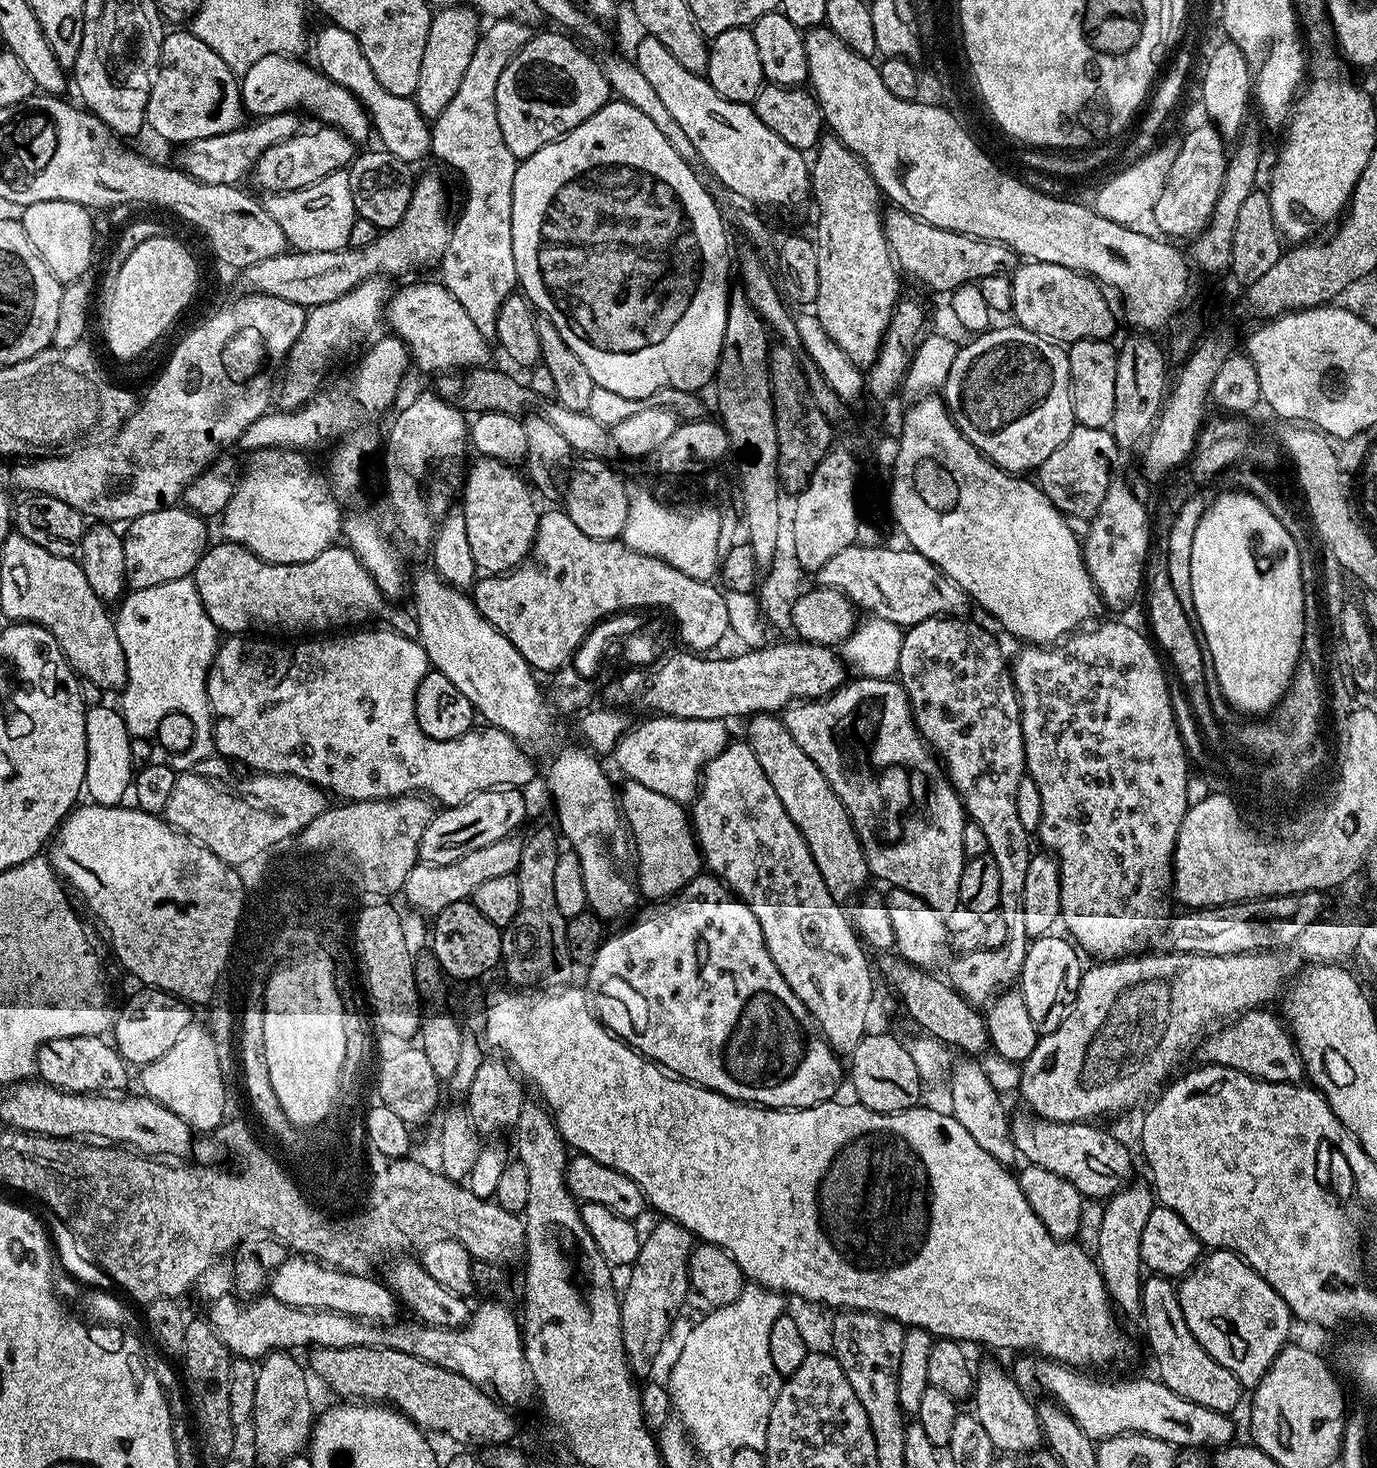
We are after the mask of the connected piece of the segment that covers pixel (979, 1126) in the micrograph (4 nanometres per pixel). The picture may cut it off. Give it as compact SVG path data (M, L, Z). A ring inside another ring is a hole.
M960 1058L951 1065L950 1075L947 1077L948 1096L952 1099L950 1114L958 1122L962 1122L962 1127L966 1129L966 1134L990 1154L999 1164L1012 1166L1018 1160L1016 1146L1011 1136L1011 1119L1009 1113L1004 1113L1002 1094L991 1085L987 1078L981 1061L976 1058Z

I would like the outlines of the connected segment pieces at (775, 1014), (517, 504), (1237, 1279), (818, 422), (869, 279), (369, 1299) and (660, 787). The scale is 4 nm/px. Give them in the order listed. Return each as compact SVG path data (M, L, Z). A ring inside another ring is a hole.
M701 874L694 877L676 895L670 896L666 900L648 902L643 906L644 909L641 907L631 917L632 924L626 925L621 932L616 932L613 936L612 933L605 935L594 958L587 965L588 984L586 983L586 988L590 993L590 1004L603 1024L612 1026L616 1020L617 1026L615 1025L615 1027L621 1033L632 1031L634 1035L640 1036L641 1045L639 1044L639 1047L642 1049L644 1057L651 1060L653 1064L659 1064L665 1072L673 1077L691 1080L694 1084L701 1084L711 1092L720 1092L732 1100L781 1110L809 1108L815 1104L831 1101L835 1097L832 1095L840 1088L840 1079L843 1076L845 1079L846 1076L845 1069L844 1072L840 1069L841 1057L833 1052L824 1038L824 1033L816 1024L816 1019L808 1013L806 1006L794 994L794 990L790 990L790 986L786 986L786 978L782 978L778 966L774 966L774 958L770 958L770 950L766 946L766 938L762 934L762 926L758 926L758 918L754 918L754 910L750 910L748 903L733 894L723 880L711 874Z
M487 458L477 461L473 468L471 465L467 469L462 484L462 507L466 518L466 538L470 538L470 554L474 554L477 569L485 573L511 572L527 558L536 537L540 516L532 497L533 489L521 473L521 477L516 473L519 471L513 465Z
M1227 1250L1209 1251L1179 1281L1176 1293L1190 1334L1234 1373L1245 1389L1255 1389L1276 1355L1289 1343L1288 1331L1294 1325L1294 1317L1284 1299L1243 1258Z
M776 342L768 350L768 377L772 391L774 426L778 436L778 474L785 493L801 492L808 485L816 467L833 447L834 429L810 394L801 357L783 343Z
M821 135L814 155L816 161L813 159L810 164L810 192L814 200L816 196L816 208L820 211L820 217L816 220L816 236L814 235L818 250L818 298L814 313L826 334L842 348L850 362L861 370L867 370L878 358L884 335L902 296L901 277L884 233L884 218L882 207L880 208L882 193L868 167L836 136Z
M292 1254L285 1257L269 1281L268 1292L280 1302L296 1308L326 1309L346 1316L358 1316L369 1322L388 1322L393 1319L398 1301L387 1283L371 1280L371 1275L356 1275L326 1265L313 1257Z
M653 715L652 720L633 727L616 743L614 759L628 780L636 780L646 790L666 794L674 802L691 805L698 795L704 767L728 747L729 725L710 718L674 718Z

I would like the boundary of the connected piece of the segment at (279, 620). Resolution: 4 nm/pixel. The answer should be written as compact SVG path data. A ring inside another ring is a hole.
M227 542L213 543L198 562L194 579L198 586L198 594L202 598L202 606L206 614L210 614L210 622L224 634L280 634L276 632L304 632L300 634L328 634L333 630L344 630L346 618L360 618L362 608L368 608L374 602L374 594L370 600L356 602L356 586L366 582L366 566L351 548L333 546L322 550L318 558L310 558L310 562L297 564L271 564L258 558L249 548L240 544Z

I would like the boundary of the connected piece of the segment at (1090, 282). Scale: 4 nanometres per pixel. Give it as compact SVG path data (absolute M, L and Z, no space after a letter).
M1028 260L1021 263L1012 273L1012 311L1016 316L1015 323L1021 328L1030 330L1047 340L1054 340L1067 346L1076 340L1107 340L1116 328L1116 316L1108 305L1108 300L1103 296L1101 285L1097 284L1090 276L1082 272L1075 272L1062 266L1054 266L1050 262Z

